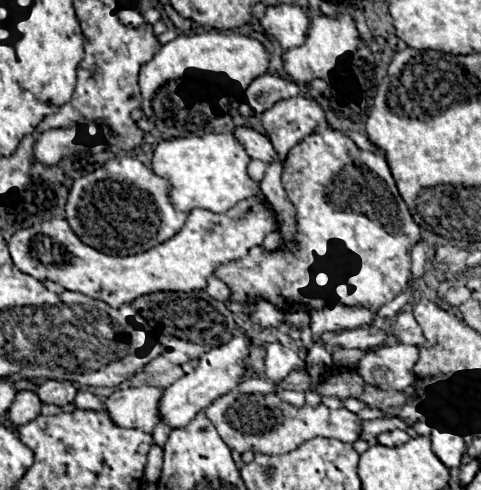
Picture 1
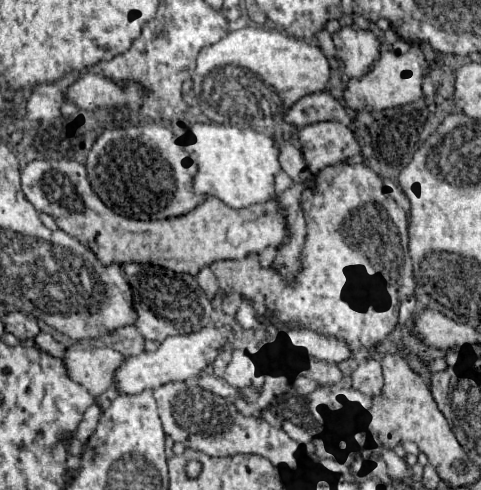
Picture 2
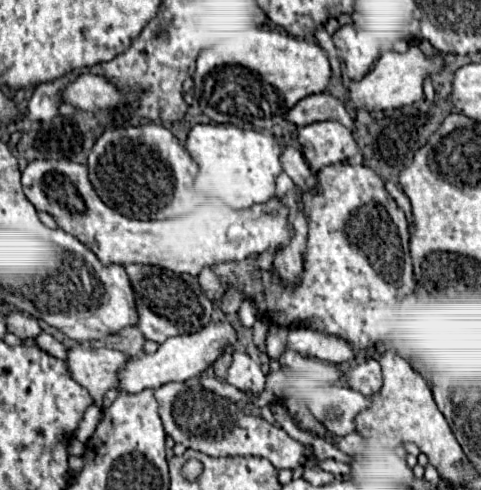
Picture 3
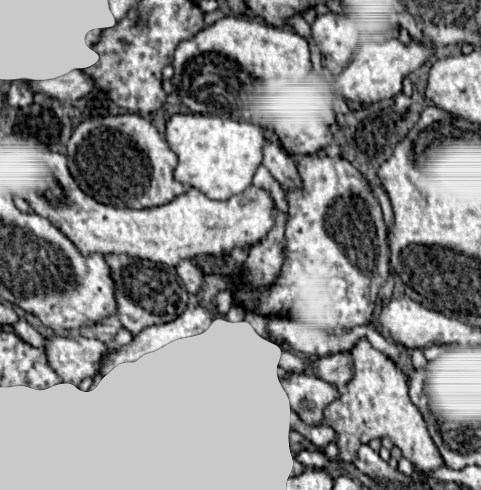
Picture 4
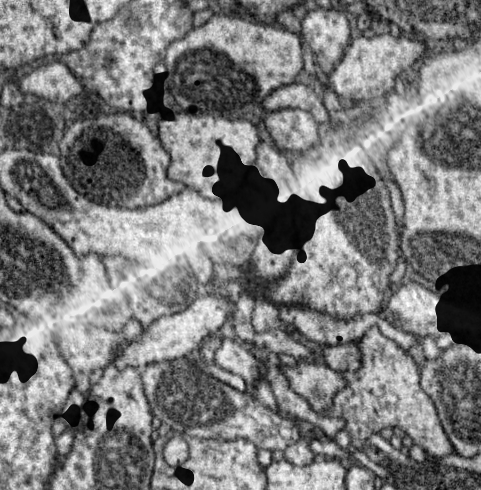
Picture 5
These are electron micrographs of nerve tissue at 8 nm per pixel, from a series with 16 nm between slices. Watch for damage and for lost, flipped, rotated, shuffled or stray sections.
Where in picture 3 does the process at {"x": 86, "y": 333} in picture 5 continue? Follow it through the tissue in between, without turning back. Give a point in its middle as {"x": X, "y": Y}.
{"x": 96, "y": 369}

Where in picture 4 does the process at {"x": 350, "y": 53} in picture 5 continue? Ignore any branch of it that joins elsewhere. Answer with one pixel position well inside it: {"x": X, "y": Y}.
{"x": 385, "y": 65}

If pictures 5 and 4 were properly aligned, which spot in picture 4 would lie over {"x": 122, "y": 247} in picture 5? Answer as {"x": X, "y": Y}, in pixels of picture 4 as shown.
{"x": 129, "y": 247}

